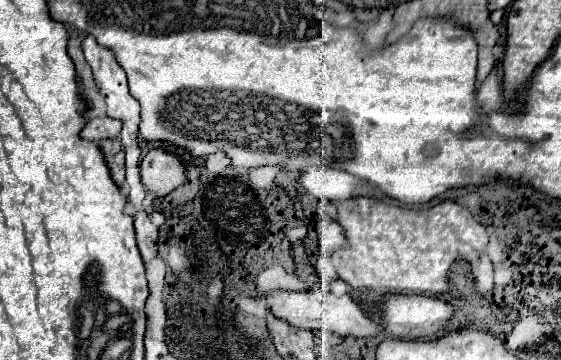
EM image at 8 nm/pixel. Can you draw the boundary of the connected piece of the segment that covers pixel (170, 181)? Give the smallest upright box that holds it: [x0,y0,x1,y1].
[140,149,186,197]

